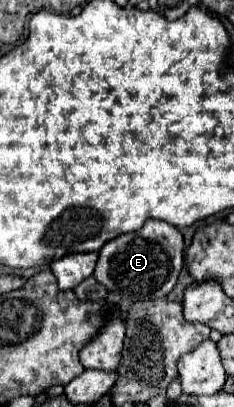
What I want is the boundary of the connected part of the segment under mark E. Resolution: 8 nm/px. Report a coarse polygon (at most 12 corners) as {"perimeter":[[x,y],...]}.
{"perimeter":[[163,220],[119,234],[93,272],[121,304],[165,298],[183,234]]}

